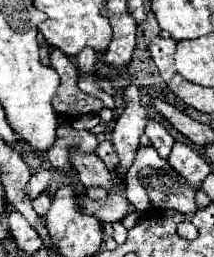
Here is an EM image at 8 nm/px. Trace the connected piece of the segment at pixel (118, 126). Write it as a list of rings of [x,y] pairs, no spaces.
[[[133,84],[125,88],[125,102],[127,108],[117,118],[111,142],[115,146],[115,152],[119,154],[119,168],[129,168],[133,160],[133,152],[139,146],[139,136],[143,134],[143,128],[147,124],[147,112],[141,102],[141,90]]]

